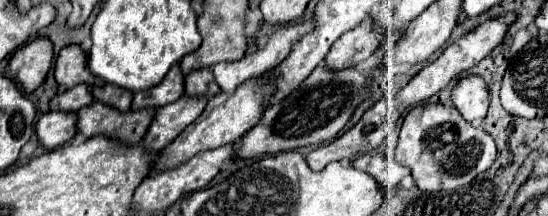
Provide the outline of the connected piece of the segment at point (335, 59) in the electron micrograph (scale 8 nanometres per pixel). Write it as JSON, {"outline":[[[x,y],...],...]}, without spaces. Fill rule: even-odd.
{"outline":[[[373,20],[361,22],[357,28],[335,40],[331,46],[325,66],[339,72],[343,68],[363,64],[379,46],[379,32],[375,32]]]}

